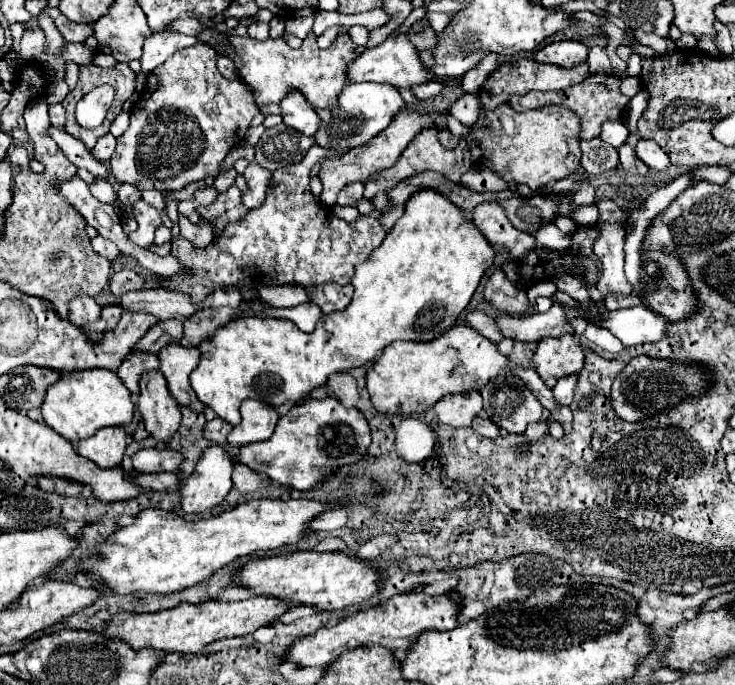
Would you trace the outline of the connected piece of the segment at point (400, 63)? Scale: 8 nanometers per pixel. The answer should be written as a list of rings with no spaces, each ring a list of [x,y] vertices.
[[[401,32],[397,36],[389,36],[385,42],[379,46],[365,50],[359,54],[351,64],[349,64],[349,78],[351,82],[387,82],[395,86],[415,86],[415,84],[427,84],[429,82],[429,72],[423,64],[419,64],[419,52],[415,44],[409,40],[407,32]]]

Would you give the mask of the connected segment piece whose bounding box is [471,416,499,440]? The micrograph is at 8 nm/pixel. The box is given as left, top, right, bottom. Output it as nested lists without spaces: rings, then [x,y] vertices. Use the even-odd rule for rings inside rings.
[[[477,416],[471,426],[473,426],[473,430],[477,430],[481,436],[487,436],[487,438],[491,438],[491,440],[495,440],[495,438],[499,436],[499,428],[497,428],[491,420],[485,420],[485,418],[481,418],[481,416]]]

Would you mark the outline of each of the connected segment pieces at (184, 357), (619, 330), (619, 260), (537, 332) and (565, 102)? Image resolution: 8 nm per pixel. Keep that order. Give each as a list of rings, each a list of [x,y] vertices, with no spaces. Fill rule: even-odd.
[[[169,344],[159,350],[161,372],[167,380],[167,388],[179,406],[187,406],[193,412],[203,412],[205,406],[197,400],[189,384],[189,374],[199,364],[199,348],[183,348],[179,344]]]
[[[643,304],[615,312],[601,312],[599,316],[601,322],[597,324],[617,336],[625,348],[641,342],[659,342],[671,324],[663,316],[653,314],[653,310]]]
[[[597,200],[599,206],[599,238],[595,240],[595,254],[603,262],[603,274],[599,278],[599,290],[603,294],[617,292],[617,294],[631,294],[633,288],[625,278],[623,272],[623,244],[625,244],[625,222],[627,216],[617,208],[613,200]]]
[[[555,302],[547,312],[543,314],[531,314],[525,318],[509,318],[499,316],[497,326],[503,332],[505,338],[521,340],[521,342],[537,342],[541,338],[559,338],[563,334],[575,334],[573,326],[569,324],[565,316],[563,304]]]
[[[591,74],[589,78],[585,78],[579,86],[573,86],[571,90],[531,92],[531,94],[525,94],[525,96],[511,98],[509,104],[517,112],[523,112],[523,110],[529,110],[529,108],[543,108],[543,106],[549,106],[549,104],[561,104],[561,106],[573,110],[581,118],[581,126],[583,126],[581,138],[591,140],[591,138],[597,138],[601,134],[601,124],[605,120],[619,120],[623,116],[623,110],[627,108],[629,100],[619,90],[619,78],[605,76],[605,74],[603,76],[601,74]]]

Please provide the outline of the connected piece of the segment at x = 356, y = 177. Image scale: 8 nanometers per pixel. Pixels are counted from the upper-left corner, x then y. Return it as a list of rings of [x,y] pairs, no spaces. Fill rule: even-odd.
[[[403,110],[401,114],[395,116],[395,120],[391,122],[391,126],[387,126],[387,130],[383,130],[383,134],[377,134],[375,138],[371,138],[371,142],[367,142],[367,146],[357,146],[355,150],[349,150],[347,154],[343,156],[335,156],[335,158],[325,158],[319,166],[319,178],[323,182],[323,192],[321,192],[321,200],[329,206],[335,204],[335,198],[337,194],[341,192],[341,188],[345,188],[345,184],[351,184],[351,182],[365,182],[371,174],[375,172],[381,172],[383,168],[391,168],[397,158],[401,156],[401,152],[405,150],[405,146],[423,130],[423,128],[429,128],[429,126],[437,126],[441,132],[439,132],[439,140],[443,142],[443,146],[447,148],[455,148],[457,144],[457,136],[453,136],[449,130],[447,130],[447,124],[445,124],[445,116],[443,114],[425,114],[421,116],[419,112],[413,112],[413,110]]]

